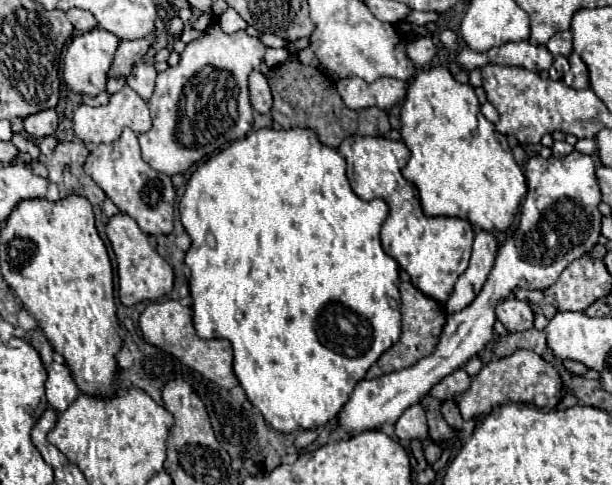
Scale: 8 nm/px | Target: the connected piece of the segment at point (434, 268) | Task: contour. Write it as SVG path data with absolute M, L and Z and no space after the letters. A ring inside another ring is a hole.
M353 135L343 139L339 153L347 161L347 179L351 183L351 189L361 199L383 199L389 205L389 217L381 229L381 243L385 253L407 271L411 283L421 293L445 305L457 277L469 265L469 253L475 235L471 223L453 217L423 215L415 185L401 175L401 165L407 165L411 155L403 141Z

